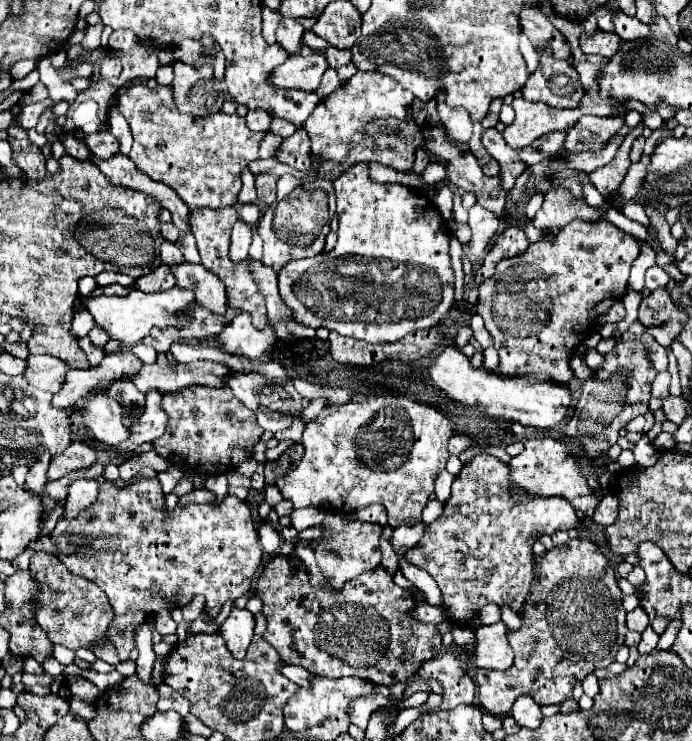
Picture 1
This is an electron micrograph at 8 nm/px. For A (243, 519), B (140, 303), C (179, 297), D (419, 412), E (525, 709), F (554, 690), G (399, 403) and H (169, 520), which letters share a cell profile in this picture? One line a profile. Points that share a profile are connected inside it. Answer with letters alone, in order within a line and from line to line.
A H
B C
D G
E
F

